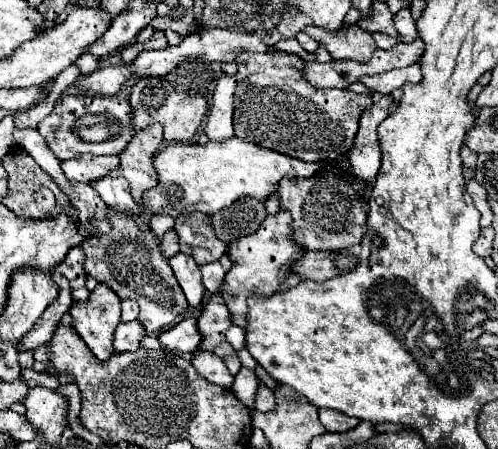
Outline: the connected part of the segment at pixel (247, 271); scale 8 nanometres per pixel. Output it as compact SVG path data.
M280 209L276 215L268 215L258 231L250 233L248 237L240 237L240 241L232 241L228 245L228 257L232 261L232 269L224 277L222 297L232 313L232 323L246 327L246 299L250 297L252 289L258 289L264 297L274 295L282 281L288 277L288 265L298 261L304 255L304 249L292 241L292 215L288 209Z

